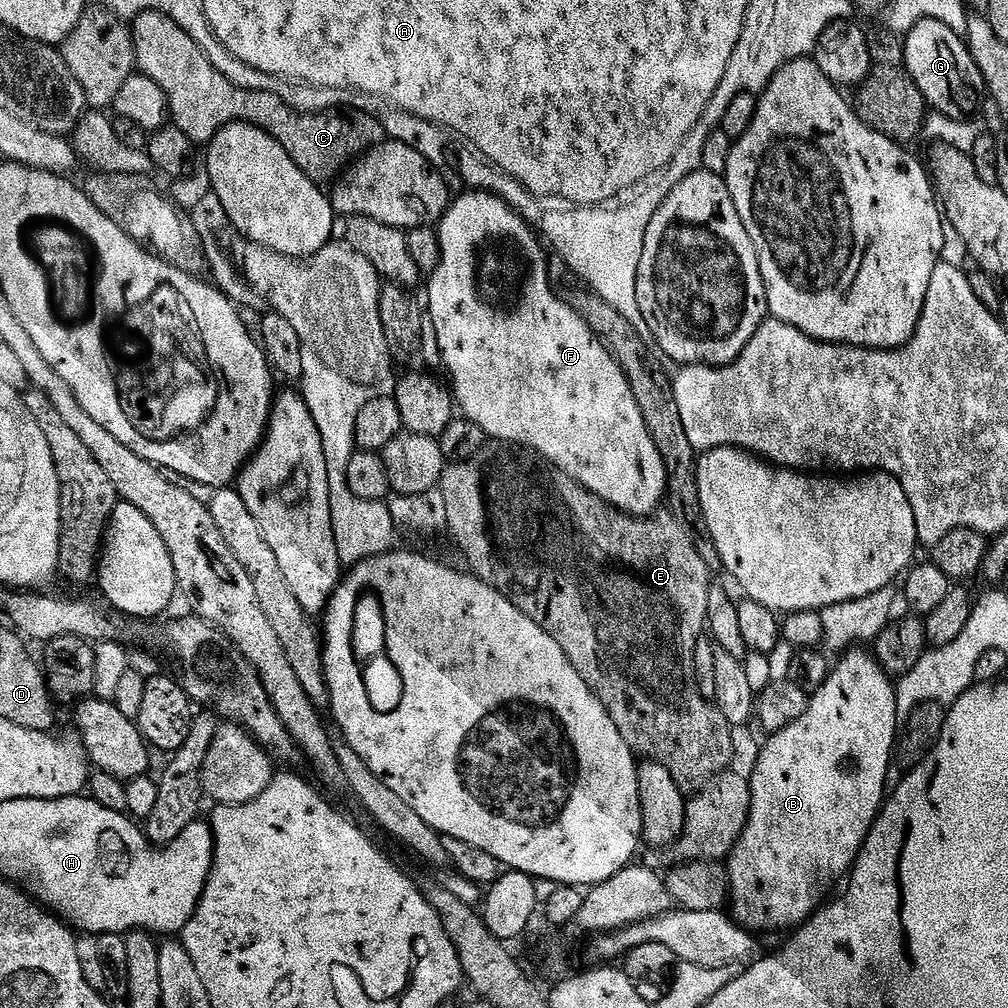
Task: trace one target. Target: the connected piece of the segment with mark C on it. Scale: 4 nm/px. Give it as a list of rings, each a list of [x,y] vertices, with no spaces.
[[[143,12],[135,16],[130,27],[134,38],[136,66],[139,75],[154,78],[154,82],[158,82],[158,86],[162,86],[168,99],[171,123],[178,130],[182,130],[182,134],[186,134],[186,138],[190,138],[192,143],[197,146],[207,146],[228,124],[241,122],[253,124],[255,128],[260,128],[266,134],[273,136],[284,147],[286,154],[290,154],[290,158],[294,158],[296,165],[311,180],[332,182],[353,161],[363,156],[369,148],[383,144],[386,139],[382,122],[357,108],[326,112],[296,112],[278,94],[270,94],[262,90],[245,90],[234,86],[234,82],[230,82],[230,78],[226,78],[226,74],[222,74],[216,69],[214,62],[210,62],[210,58],[204,53],[202,46],[198,46],[198,42],[194,42],[194,38],[190,38],[190,34],[186,34],[186,30],[182,30],[182,26],[178,26],[178,22],[174,22],[166,14]]]

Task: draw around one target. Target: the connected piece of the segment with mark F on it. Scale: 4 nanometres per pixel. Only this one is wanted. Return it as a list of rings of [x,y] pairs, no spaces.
[[[468,190],[465,193],[465,196],[460,196],[457,200],[455,197],[449,203],[444,217],[438,221],[440,264],[427,277],[428,304],[426,300],[426,316],[430,321],[431,331],[432,328],[436,331],[434,339],[439,355],[444,355],[444,364],[452,375],[450,387],[459,411],[467,419],[478,422],[478,426],[482,426],[482,430],[493,441],[519,444],[535,450],[555,468],[561,468],[563,472],[570,474],[570,478],[574,478],[586,490],[598,494],[598,498],[602,498],[613,508],[629,512],[631,516],[653,515],[665,503],[668,475],[662,462],[662,454],[658,454],[658,446],[654,446],[654,438],[650,438],[650,430],[646,430],[642,410],[634,398],[634,390],[630,390],[630,382],[620,369],[619,362],[612,355],[609,345],[593,334],[579,312],[569,306],[567,299],[563,295],[556,296],[555,290],[552,289],[552,280],[548,277],[549,253],[541,237],[534,231],[533,225],[516,211],[513,205],[508,204],[501,196],[495,196],[493,192]]]

